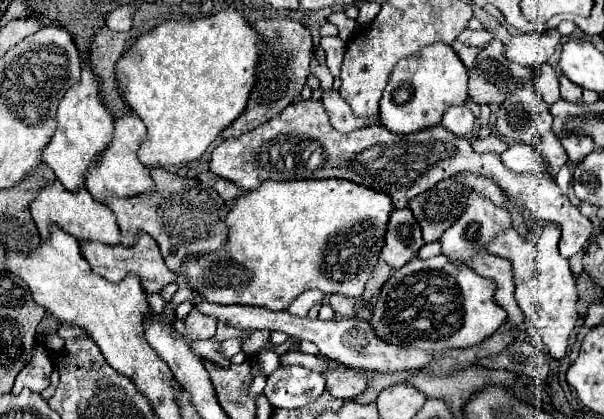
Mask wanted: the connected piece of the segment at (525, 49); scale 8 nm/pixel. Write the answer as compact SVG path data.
M557 28L539 34L517 34L505 46L505 56L511 62L535 68L547 62L559 44L561 44L561 34Z

